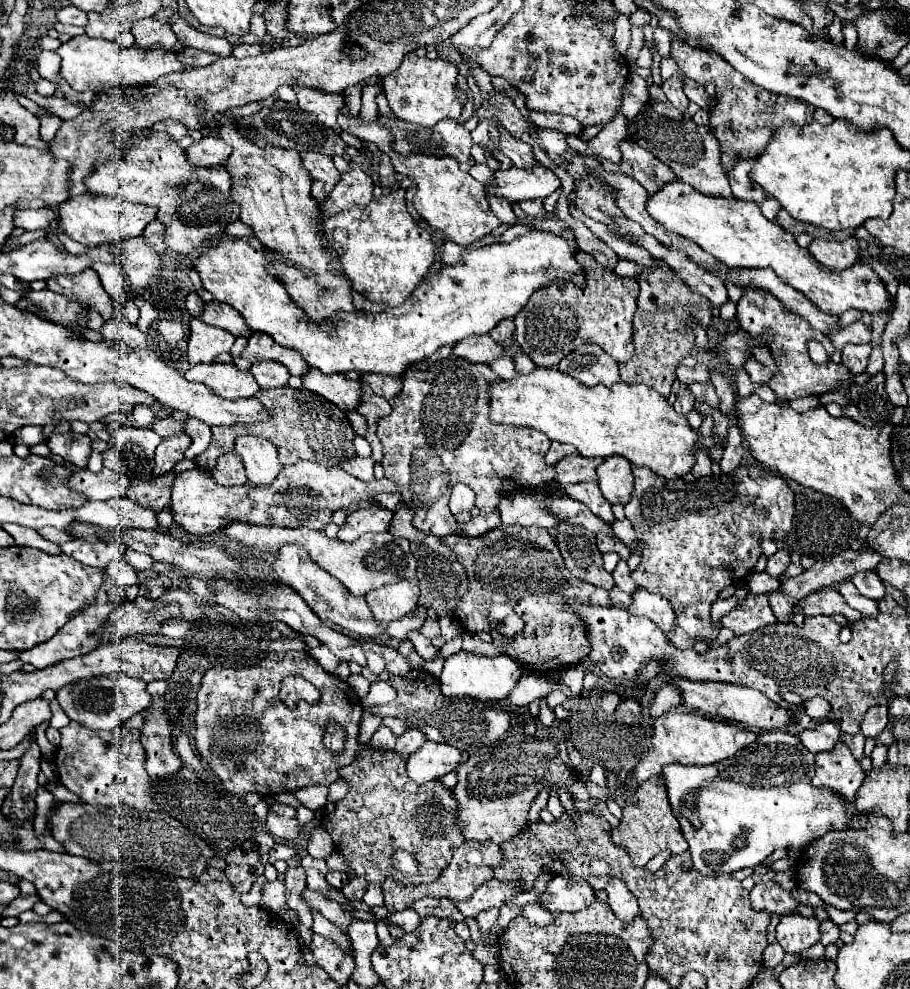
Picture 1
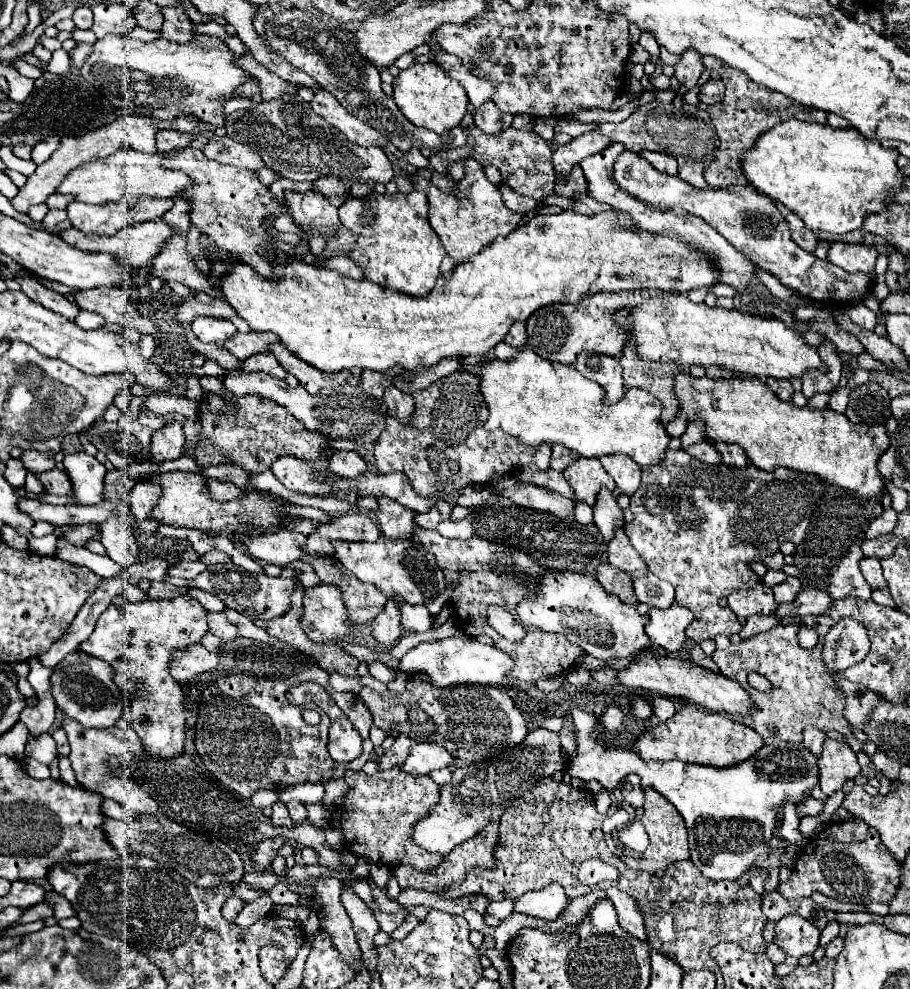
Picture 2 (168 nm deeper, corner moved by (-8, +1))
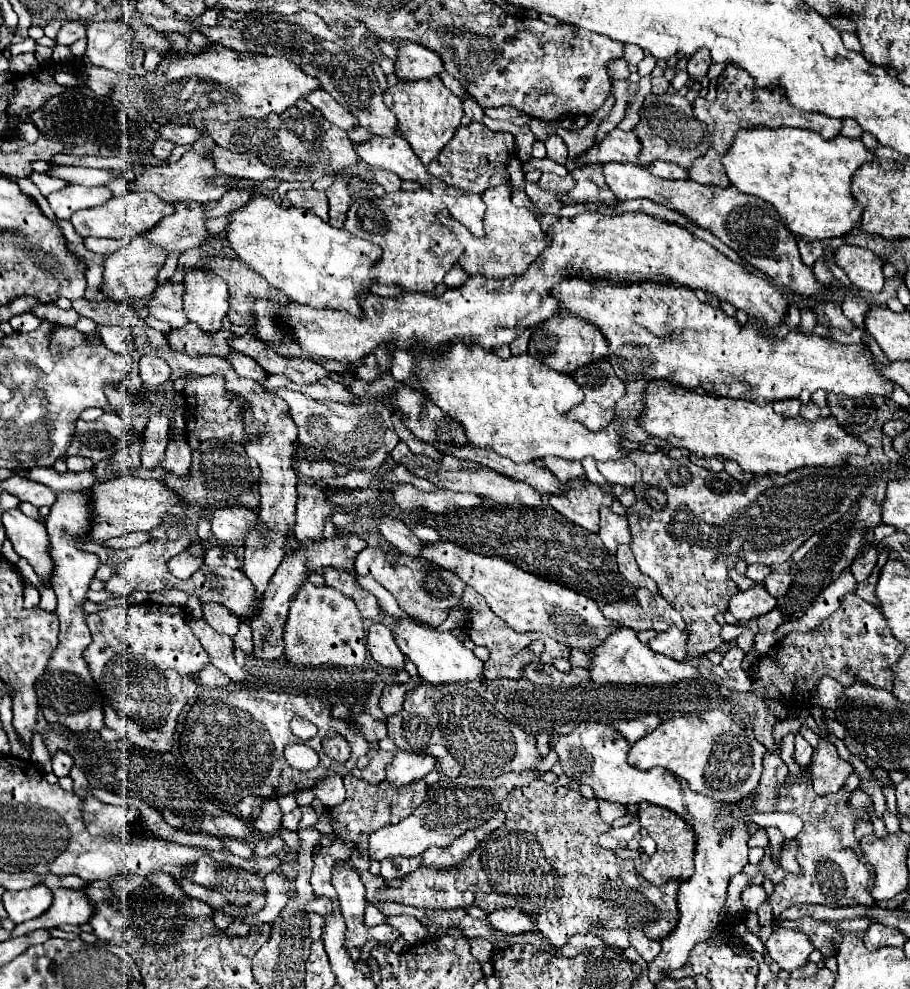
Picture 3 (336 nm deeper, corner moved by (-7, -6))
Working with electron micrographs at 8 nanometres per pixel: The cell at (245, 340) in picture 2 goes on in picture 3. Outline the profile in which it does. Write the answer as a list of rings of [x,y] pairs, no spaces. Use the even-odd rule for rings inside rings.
[[[187,323],[185,327],[179,327],[179,329],[173,329],[167,339],[171,343],[173,349],[177,351],[185,351],[187,355],[191,357],[197,357],[197,355],[217,355],[217,357],[223,357],[223,359],[229,359],[231,357],[231,341],[233,333],[227,331],[227,329],[221,329],[217,333],[205,333],[201,331],[195,323]]]

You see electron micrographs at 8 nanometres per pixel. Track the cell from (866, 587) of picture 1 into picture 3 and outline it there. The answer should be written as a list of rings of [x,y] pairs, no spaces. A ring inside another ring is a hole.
[[[875,545],[865,551],[863,555],[859,555],[853,565],[851,565],[851,573],[855,575],[855,579],[861,583],[861,581],[867,581],[867,577],[871,575],[871,571],[875,569],[877,565],[877,551],[875,551]]]

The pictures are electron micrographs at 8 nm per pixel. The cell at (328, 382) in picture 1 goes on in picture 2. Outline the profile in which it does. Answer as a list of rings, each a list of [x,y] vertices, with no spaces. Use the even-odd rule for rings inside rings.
[[[272,344],[272,346],[268,346],[268,350],[276,356],[276,360],[280,362],[280,366],[286,368],[286,372],[290,372],[290,374],[294,374],[298,378],[300,386],[308,394],[318,394],[324,388],[340,386],[350,376],[350,370],[342,370],[338,374],[320,372],[314,366],[308,366],[306,362],[300,362],[300,358],[296,358],[294,354],[288,354],[288,350],[284,350],[284,346],[280,346],[280,344]]]

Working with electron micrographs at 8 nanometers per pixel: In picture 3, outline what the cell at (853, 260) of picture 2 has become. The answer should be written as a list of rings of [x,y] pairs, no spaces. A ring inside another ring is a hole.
[[[841,245],[835,249],[835,263],[851,279],[851,285],[859,291],[879,293],[883,289],[883,259],[869,249]]]

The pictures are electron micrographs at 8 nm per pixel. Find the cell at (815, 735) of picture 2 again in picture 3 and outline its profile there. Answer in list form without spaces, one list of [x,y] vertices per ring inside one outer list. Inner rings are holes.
[[[801,733],[795,735],[795,761],[803,767],[803,765],[809,765],[811,763],[811,757],[813,757],[813,747],[803,739]]]

